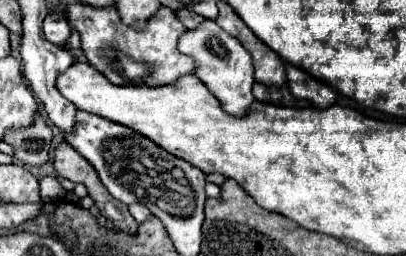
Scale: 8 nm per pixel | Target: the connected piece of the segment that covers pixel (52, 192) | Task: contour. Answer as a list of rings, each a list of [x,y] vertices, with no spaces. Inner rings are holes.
[[[46,176],[46,178],[40,180],[40,190],[42,190],[42,200],[44,202],[56,202],[56,200],[64,198],[64,194],[66,194],[66,190],[52,176]]]

